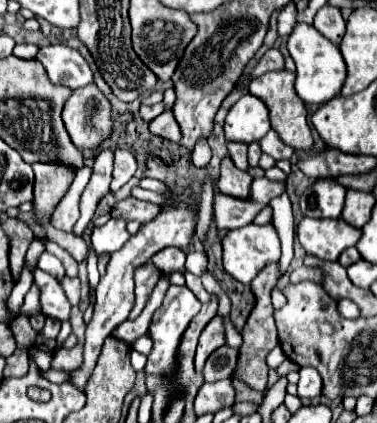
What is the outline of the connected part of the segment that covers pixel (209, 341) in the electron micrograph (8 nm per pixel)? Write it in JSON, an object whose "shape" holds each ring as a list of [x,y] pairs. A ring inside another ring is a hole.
{"shape":[[[212,318],[206,324],[206,328],[202,330],[202,334],[200,334],[200,342],[198,342],[196,356],[194,356],[194,368],[196,368],[196,372],[202,372],[206,358],[218,346],[222,346],[222,344],[224,344],[224,338],[222,338],[222,322],[218,322],[218,318]]]}

